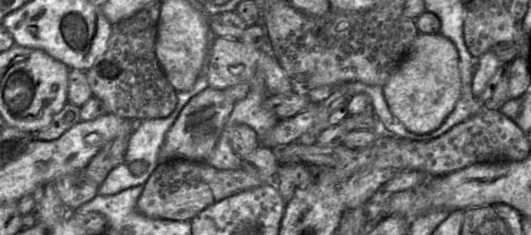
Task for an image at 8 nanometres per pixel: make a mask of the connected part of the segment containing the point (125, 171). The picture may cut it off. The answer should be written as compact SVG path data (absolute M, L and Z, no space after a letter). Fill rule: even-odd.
M211 48L204 61L204 65L198 78L188 91L178 91L176 93L177 104L174 110L166 117L146 119L136 123L136 129L132 133L124 159L113 167L99 187L99 193L102 195L112 195L137 185L144 185L155 168L158 166L158 154L164 141L165 135L171 128L184 106L197 94L205 90L208 84L208 67Z

